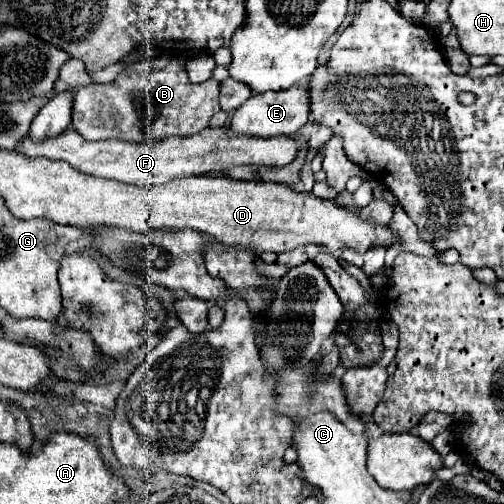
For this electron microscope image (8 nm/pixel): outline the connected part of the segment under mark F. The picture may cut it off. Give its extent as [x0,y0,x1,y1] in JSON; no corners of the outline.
[17,129,297,185]

